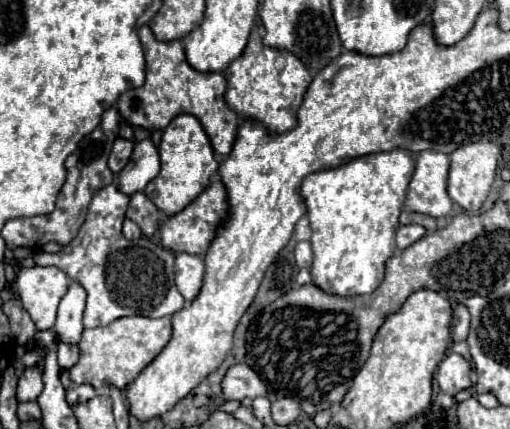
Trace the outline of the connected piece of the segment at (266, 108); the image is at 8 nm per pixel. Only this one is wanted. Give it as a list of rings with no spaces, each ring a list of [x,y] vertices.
[[[254,28],[244,52],[230,62],[222,72],[228,80],[226,104],[244,120],[258,120],[264,124],[268,134],[284,134],[298,126],[296,112],[302,104],[302,96],[312,82],[310,72],[290,52],[268,48],[262,44],[262,28]]]

